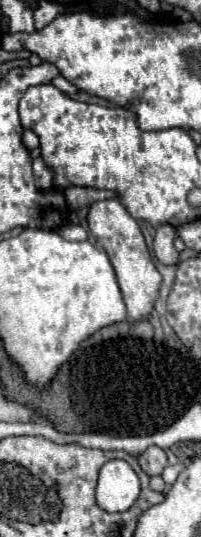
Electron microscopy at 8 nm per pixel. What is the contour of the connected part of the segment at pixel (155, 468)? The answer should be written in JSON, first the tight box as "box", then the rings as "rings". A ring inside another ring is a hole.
{"box":[137,446,167,476],"rings":[[[149,446],[143,454],[139,454],[137,460],[139,460],[143,472],[149,474],[149,476],[161,474],[163,468],[167,466],[167,456],[165,456],[165,452],[159,446]]]}

